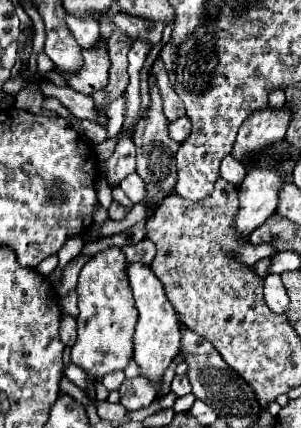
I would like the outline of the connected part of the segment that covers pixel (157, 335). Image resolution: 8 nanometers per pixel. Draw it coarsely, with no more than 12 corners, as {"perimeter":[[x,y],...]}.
{"perimeter":[[128,265],[134,361],[160,395],[180,321],[148,265]]}

